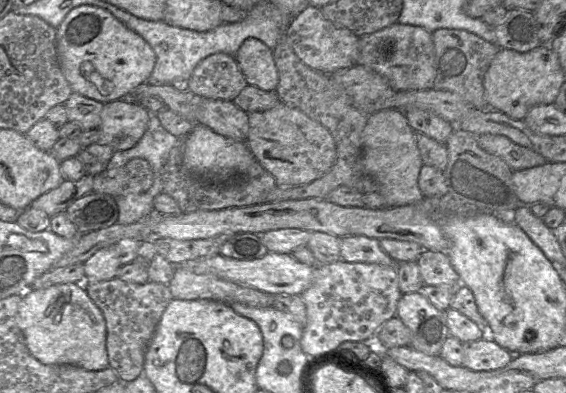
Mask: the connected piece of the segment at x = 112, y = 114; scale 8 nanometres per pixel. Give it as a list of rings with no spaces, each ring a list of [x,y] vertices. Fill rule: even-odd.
[[[127,99],[104,104],[101,112],[101,144],[105,144],[113,149],[114,152],[128,150],[134,147],[146,132],[149,124],[150,112],[137,103]]]

